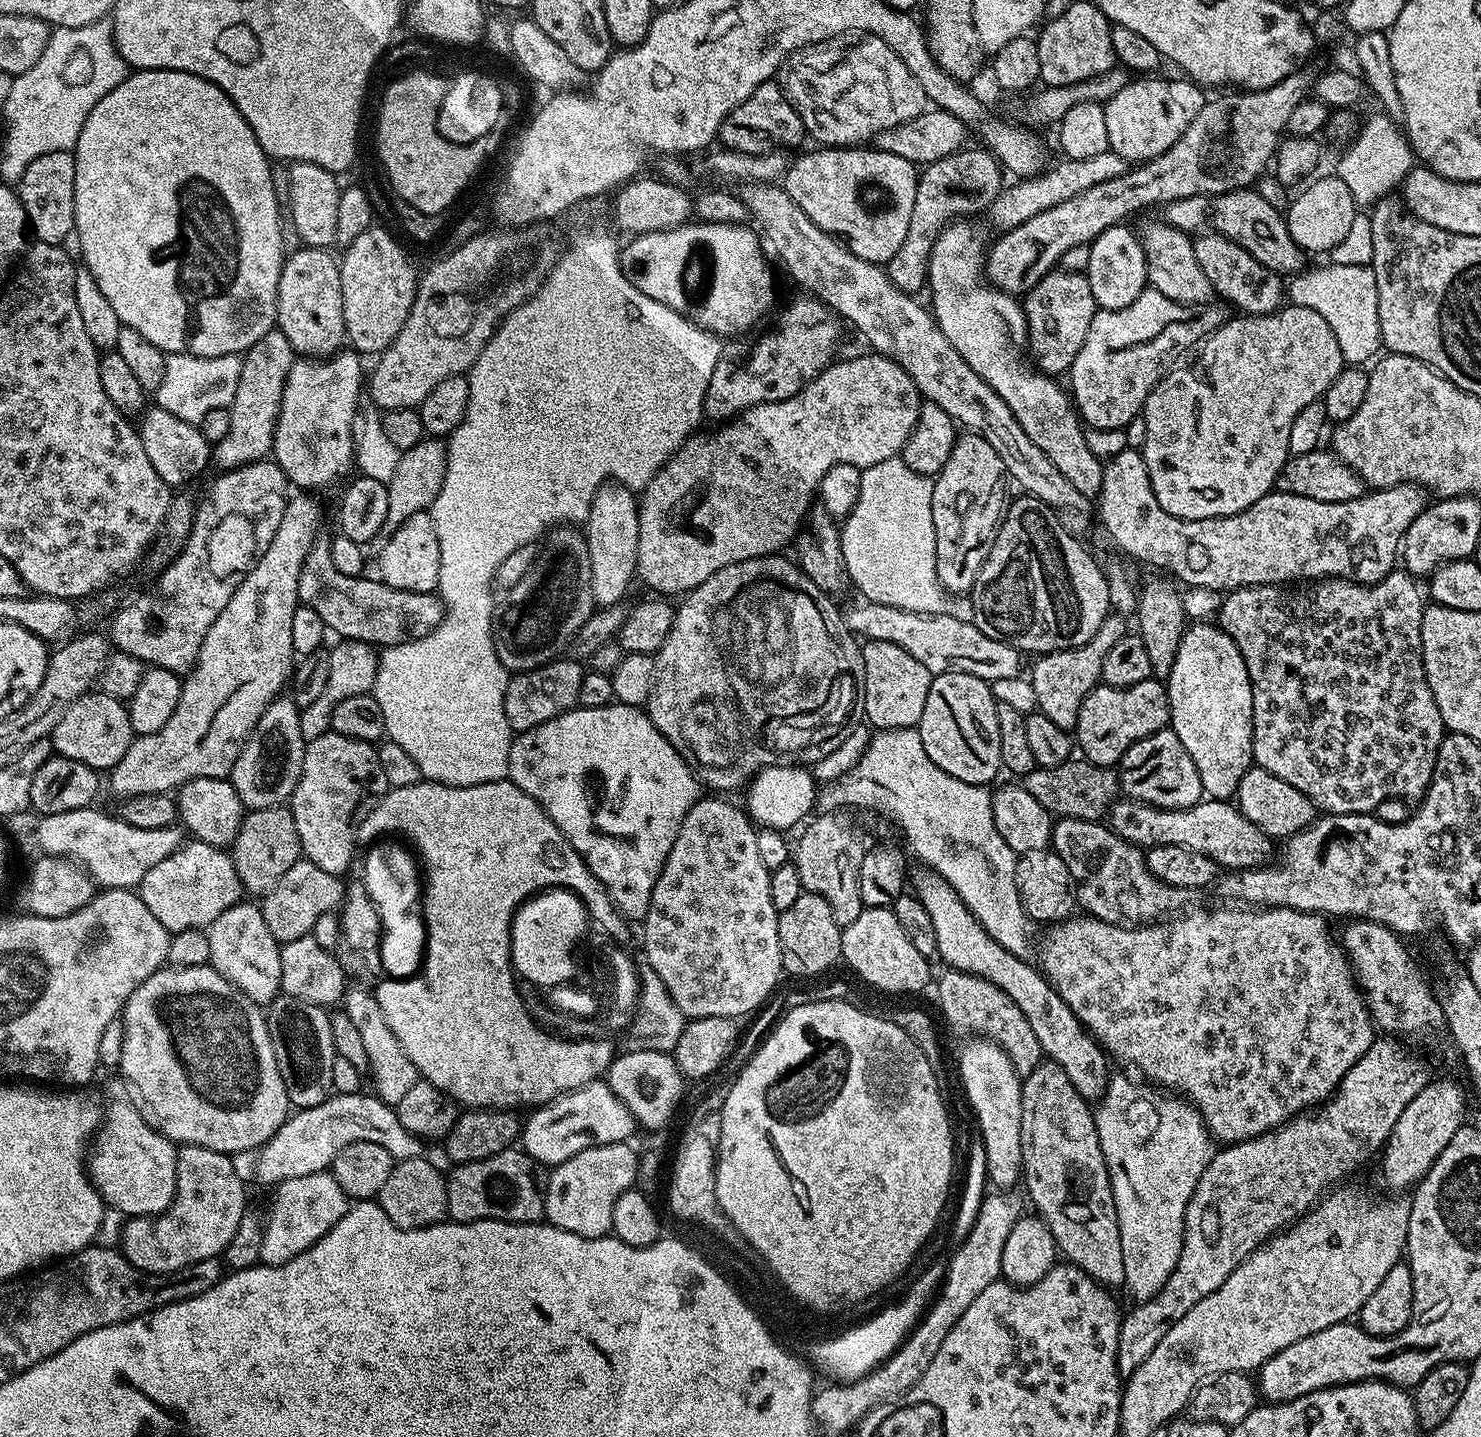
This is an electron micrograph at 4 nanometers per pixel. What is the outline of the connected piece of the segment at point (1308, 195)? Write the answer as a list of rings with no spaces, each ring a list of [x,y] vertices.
[[[1336,174],[1317,178],[1315,177],[1310,183],[1307,183],[1304,186],[1306,188],[1297,198],[1295,195],[1295,198],[1289,203],[1284,217],[1291,237],[1303,251],[1310,254],[1311,252],[1326,254],[1347,235],[1349,227],[1358,213],[1358,205],[1353,200],[1344,180]]]

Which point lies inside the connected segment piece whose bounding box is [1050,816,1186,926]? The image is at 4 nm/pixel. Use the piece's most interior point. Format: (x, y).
(1112, 880)

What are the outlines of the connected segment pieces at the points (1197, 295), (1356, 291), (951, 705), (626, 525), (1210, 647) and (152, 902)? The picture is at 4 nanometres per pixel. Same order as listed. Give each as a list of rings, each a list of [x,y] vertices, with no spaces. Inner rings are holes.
[[[1157,218],[1152,220],[1144,229],[1139,229],[1140,245],[1146,254],[1148,267],[1148,284],[1158,290],[1175,304],[1185,306],[1208,306],[1213,303],[1214,293],[1210,286],[1210,278],[1198,266],[1198,258],[1194,254],[1193,237],[1187,232],[1170,226],[1167,220]]]
[[[1334,263],[1322,268],[1305,269],[1287,285],[1286,294],[1292,304],[1318,310],[1329,323],[1345,363],[1352,366],[1371,361],[1381,349],[1381,326],[1378,322],[1377,279],[1369,266],[1342,266]],[[1378,350],[1378,351],[1377,351]]]
[[[944,672],[933,676],[930,694],[926,694],[926,706],[922,706],[922,718],[918,725],[922,734],[922,746],[930,754],[934,766],[942,766],[946,774],[962,778],[962,782],[991,785],[996,775],[1001,775],[1002,765],[998,750],[997,701],[992,697],[992,685],[974,674]]]
[[[606,482],[594,494],[590,514],[586,521],[586,539],[590,558],[590,586],[592,598],[597,605],[619,604],[625,599],[632,580],[637,579],[638,526],[640,505],[633,489],[623,484]]]
[[[1192,622],[1185,627],[1178,646],[1177,658],[1166,681],[1168,690],[1168,719],[1174,734],[1186,746],[1186,754],[1198,766],[1204,796],[1213,800],[1231,801],[1242,782],[1242,774],[1253,767],[1252,759],[1252,683],[1246,662],[1230,634],[1220,629],[1216,622]]]
[[[195,838],[170,854],[170,858],[162,858],[158,866],[150,866],[140,880],[138,894],[142,902],[146,902],[150,914],[162,922],[169,934],[191,928],[207,929],[222,910],[230,910],[230,906],[242,900],[238,870],[234,870],[231,855],[223,848],[215,848]]]

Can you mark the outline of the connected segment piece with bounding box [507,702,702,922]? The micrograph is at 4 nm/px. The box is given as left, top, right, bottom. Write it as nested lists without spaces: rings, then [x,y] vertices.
[[[613,702],[597,708],[577,706],[568,712],[558,714],[554,718],[550,718],[550,722],[542,722],[530,730],[519,733],[513,739],[508,759],[507,779],[511,780],[514,786],[518,786],[518,790],[530,794],[530,798],[534,798],[534,802],[538,802],[538,806],[542,806],[542,810],[554,822],[554,826],[558,826],[558,830],[562,830],[562,834],[570,842],[570,846],[574,846],[574,850],[584,859],[586,866],[594,874],[594,878],[598,878],[598,882],[602,882],[602,886],[608,891],[617,910],[624,915],[625,920],[642,922],[648,913],[648,903],[650,894],[654,890],[654,882],[658,882],[658,874],[662,874],[662,866],[666,866],[670,846],[674,846],[674,838],[678,838],[682,818],[686,818],[686,814],[702,796],[702,792],[700,792],[702,785],[696,778],[693,765],[680,756],[678,750],[674,750],[674,746],[670,746],[670,742],[658,730],[658,726],[654,726],[647,711],[643,707],[635,708],[629,704]]]

